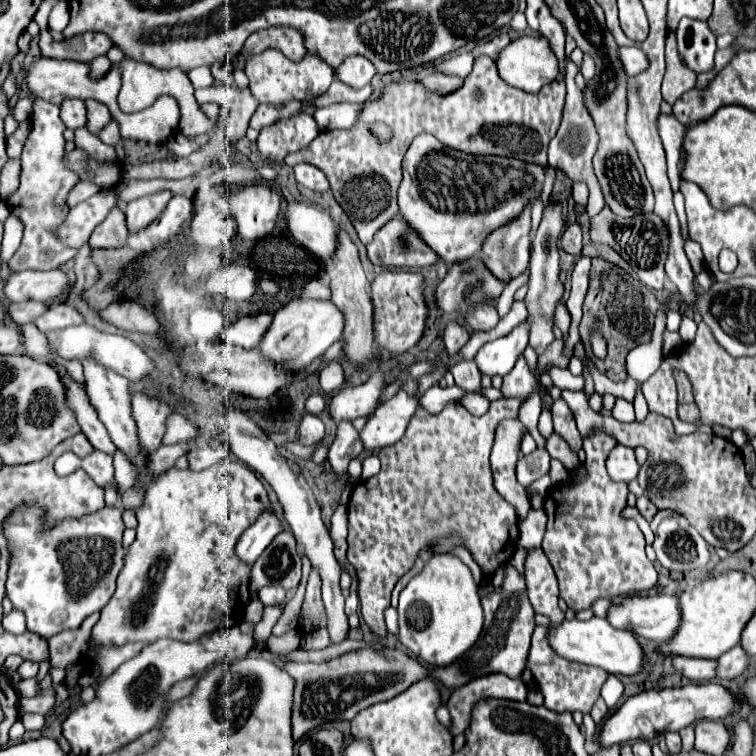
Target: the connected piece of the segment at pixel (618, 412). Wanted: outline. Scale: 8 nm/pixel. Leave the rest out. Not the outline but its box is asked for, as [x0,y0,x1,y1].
[612,398,635,423]

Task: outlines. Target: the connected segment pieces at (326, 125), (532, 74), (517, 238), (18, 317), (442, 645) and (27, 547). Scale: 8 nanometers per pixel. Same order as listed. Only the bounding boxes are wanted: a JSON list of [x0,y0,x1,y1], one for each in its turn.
[[314,103,365,130],[497,36,559,92],[479,208,531,282],[9,302,47,324],[399,554,483,666],[5,508,125,638]]

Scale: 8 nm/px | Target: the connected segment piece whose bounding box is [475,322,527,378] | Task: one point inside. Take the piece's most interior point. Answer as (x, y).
(496, 358)

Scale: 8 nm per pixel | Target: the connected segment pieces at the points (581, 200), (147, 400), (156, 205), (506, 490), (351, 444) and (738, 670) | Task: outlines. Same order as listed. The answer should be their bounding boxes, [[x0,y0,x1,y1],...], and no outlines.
[[573,182,589,206],[133,392,173,452],[125,192,173,232],[491,424,531,520],[327,422,363,476],[717,646,751,680]]

